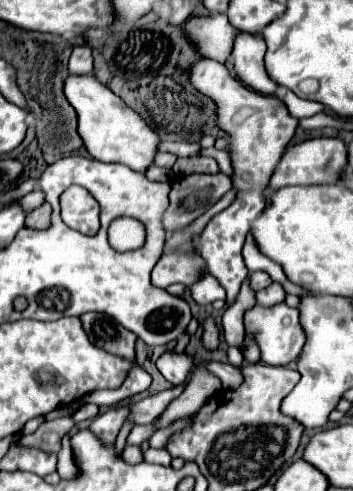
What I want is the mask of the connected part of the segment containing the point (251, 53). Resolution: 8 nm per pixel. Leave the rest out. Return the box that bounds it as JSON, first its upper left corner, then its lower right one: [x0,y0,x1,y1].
[232,33,278,95]

